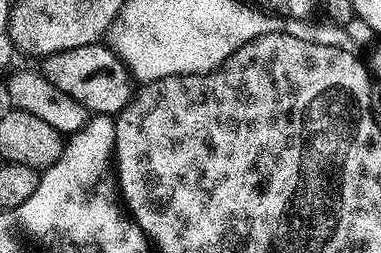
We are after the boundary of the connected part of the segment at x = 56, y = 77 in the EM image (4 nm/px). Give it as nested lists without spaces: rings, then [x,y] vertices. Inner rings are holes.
[[[108,44],[71,47],[67,51],[52,53],[43,61],[43,72],[59,91],[85,106],[93,115],[116,115],[129,106],[135,97],[135,82],[129,68],[121,62]]]

